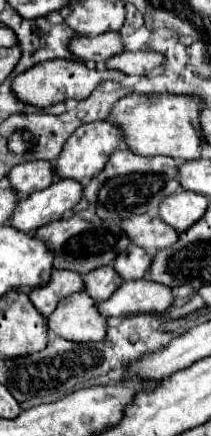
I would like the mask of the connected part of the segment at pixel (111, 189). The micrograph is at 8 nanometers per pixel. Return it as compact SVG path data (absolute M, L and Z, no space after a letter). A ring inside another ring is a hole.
M117 149L109 155L105 169L95 175L85 187L83 197L95 209L101 219L125 219L129 215L141 215L155 211L157 205L169 195L179 191L177 181L177 161L157 155L157 157L139 157L129 149Z

